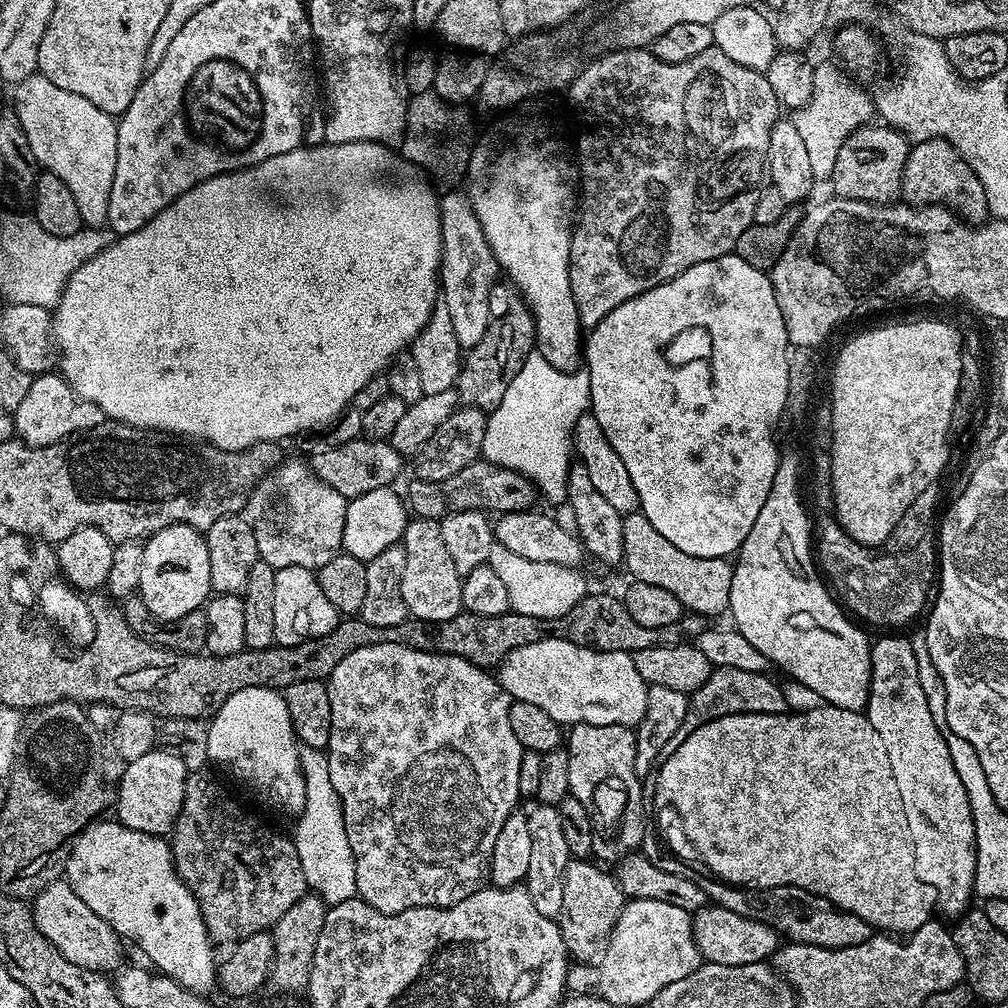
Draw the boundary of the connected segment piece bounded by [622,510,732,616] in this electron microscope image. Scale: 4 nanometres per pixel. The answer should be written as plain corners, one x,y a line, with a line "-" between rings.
640,511
629,512
622,522
622,546
624,547
623,567
628,567
632,580
641,580
654,586
662,586
662,590
670,590
674,598
678,598
681,609
697,612
700,616
720,616
728,612
730,602
730,582
732,581
732,564
725,558
694,558
694,554
686,554
678,550
678,546
670,546
654,526

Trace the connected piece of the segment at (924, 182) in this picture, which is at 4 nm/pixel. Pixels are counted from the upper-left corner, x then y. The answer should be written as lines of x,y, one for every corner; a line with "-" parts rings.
922,140
909,147
900,196
913,206
941,204
969,224
985,223
990,216
986,190
982,190
978,174
970,170
970,166
961,158
958,150
954,150
954,146
950,146
950,142
945,140

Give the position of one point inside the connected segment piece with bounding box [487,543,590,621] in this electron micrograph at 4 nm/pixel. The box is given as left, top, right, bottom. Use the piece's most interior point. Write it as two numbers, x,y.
539,590

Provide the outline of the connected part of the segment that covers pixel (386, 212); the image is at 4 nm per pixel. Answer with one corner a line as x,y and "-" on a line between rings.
342,142
342,143
341,143
341,144
326,144
326,143
323,143
323,144
313,144
313,145
311,145
311,146
305,146
305,147
303,147
303,148
295,148
295,149
294,149
294,150
290,150
290,151
289,151
289,152
287,152
287,153
286,153
286,154
274,154
274,158
266,158
266,162
258,162
258,163
257,163
257,164
255,164
255,165
254,165
254,166
250,166
250,167
249,167
249,168
240,168
240,169
238,169
238,170
237,170
237,172
223,172
223,173
222,173
222,174
218,174
218,175
217,175
217,176
215,176
215,177
214,177
214,178
206,178
206,179
205,179
205,180
203,180
203,181
202,181
202,182
198,182
198,183
197,183
197,184
195,184
195,186
194,186
194,187
193,187
193,188
191,188
191,189
190,189
190,190
186,190
186,194
182,194
182,195
181,195
181,196
179,196
179,197
178,197
178,198
174,198
174,202
170,202
170,206
166,206
166,207
165,207
165,208
164,208
164,209
162,209
162,210
161,210
161,211
160,211
160,212
159,212
159,213
158,213
158,214
154,214
154,218
150,218
150,222
146,222
146,226
142,226
142,227
141,227
141,228
140,228
140,229
138,229
138,231
137,231
137,232
131,232
131,233
130,233
130,234
126,234
126,235
125,235
125,236
116,236
116,237
115,237
115,239
113,239
113,241
112,241
112,243
110,243
110,244
107,244
107,246
105,246
105,248
104,248
104,249
103,249
103,250
102,250
102,251
100,251
100,252
99,252
99,254
97,254
97,255
96,255
96,256
95,256
95,257
94,257
94,258
90,258
90,259
89,259
89,260
88,260
88,261
86,261
86,263
85,263
85,264
83,264
83,265
82,265
82,266
78,266
78,270
74,270
74,274
73,274
73,275
72,275
72,276
71,276
71,278
70,278
70,279
68,279
68,281
67,281
67,282
66,282
66,286
65,286
65,287
64,287
64,292
63,292
63,294
61,294
61,295
60,295
60,300
59,300
59,301
58,301
58,302
57,302
57,304
56,304
56,307
55,307
55,309
54,309
54,315
53,315
53,318
52,318
52,335
53,335
53,337
54,337
54,339
55,339
55,342
56,342
56,346
57,346
57,349
59,349
59,351
60,351
60,353
59,353
59,356
58,356
58,368
59,368
59,371
60,371
60,372
61,372
61,373
62,373
62,375
63,375
63,377
64,377
64,379
65,379
65,380
67,380
67,382
68,382
68,385
69,385
69,386
70,386
70,387
72,387
72,389
74,389
74,390
75,390
75,392
77,392
77,394
78,394
78,395
79,395
79,396
81,396
81,397
82,397
82,398
90,398
90,402
94,402
94,403
95,403
95,404
97,404
97,405
98,405
98,406
102,406
102,410
103,410
103,411
104,411
104,414
105,414
105,417
107,417
107,419
108,419
108,420
109,420
109,421
112,421
112,422
119,422
119,423
121,423
121,424
133,424
133,425
134,425
134,426
135,426
135,427
136,427
136,428
151,428
151,429
153,429
153,430
155,430
155,431
158,431
158,432
162,432
162,433
165,433
165,434
175,434
175,435
177,435
177,436
179,436
179,437
181,437
181,438
191,438
191,439
192,439
192,440
193,440
193,441
196,441
196,442
203,442
203,443
205,443
205,444
212,444
212,445
214,445
214,446
215,446
215,448
221,448
221,449
222,449
222,450
230,450
230,451
231,451
231,452
237,452
237,451
238,451
238,450
242,450
242,449
243,449
243,448
249,448
249,447
250,447
250,446
254,446
254,445
255,445
255,444
256,444
256,443
257,443
257,442
259,442
259,440
275,440
275,441
277,441
277,442
284,442
284,439
286,439
286,438
287,438
287,436
289,436
289,438
295,438
295,437
297,437
297,436
299,436
299,435
300,435
300,433
301,433
301,432
310,432
310,431
313,431
313,430
315,430
315,429
318,429
318,428
323,428
323,427
324,427
324,425
325,425
325,424
329,424
329,422
331,422
331,421
332,421
332,420
335,420
335,419
336,419
336,417
337,417
337,416
339,416
339,415
340,415
340,413
341,413
341,412
343,412
343,411
344,411
344,409
345,409
345,408
347,408
347,407
349,407
349,405
351,405
351,402
352,402
352,399
353,399
353,398
354,398
354,394
358,394
358,390
362,390
362,386
366,386
366,382
370,382
370,378
374,378
374,377
375,377
375,376
379,376
379,375
381,375
381,373
383,373
383,372
384,372
384,371
385,371
385,369
387,369
387,367
388,367
388,365
389,365
389,364
391,364
391,363
392,363
392,361
393,361
393,360
395,360
395,359
396,359
396,357
397,357
397,356
399,356
399,355
400,355
400,353
401,353
401,352
403,352
403,351
405,351
405,349
407,349
407,348
408,348
408,347
409,347
409,345
411,345
411,342
412,342
412,339
414,339
414,338
415,338
415,336
416,336
416,335
418,335
418,334
419,334
419,332
420,332
420,331
421,331
421,330
422,330
422,326
426,326
426,322
427,322
427,321
428,321
428,318
429,318
429,316
430,316
430,314
431,314
431,313
432,313
432,307
434,307
434,306
435,306
435,305
436,305
436,301
437,301
437,299
438,299
438,281
439,281
439,278
440,278
440,251
441,251
441,250
442,250
442,238
441,238
441,237
440,237
440,201
439,201
439,199
438,199
438,192
435,192
435,190
434,190
434,189
432,189
432,188
431,188
431,186
432,186
432,187
433,187
433,185
432,185
432,184
431,184
431,183
429,183
429,181
428,181
428,180
427,180
427,179
426,179
426,176
425,176
425,173
424,173
424,172
423,172
423,171
421,171
421,169
420,169
420,168
419,168
419,167
417,167
417,165
415,165
415,164
413,164
413,163
411,163
411,162
409,162
409,161
407,161
407,160
405,160
405,159
404,159
404,157
403,157
403,155
401,155
401,153
400,153
400,152
399,152
399,151
396,151
396,152
392,152
392,151
396,151
396,150
393,150
393,149
392,149
392,148
391,148
391,147
389,147
389,145
386,145
386,144
375,144
375,143
374,143
374,142

